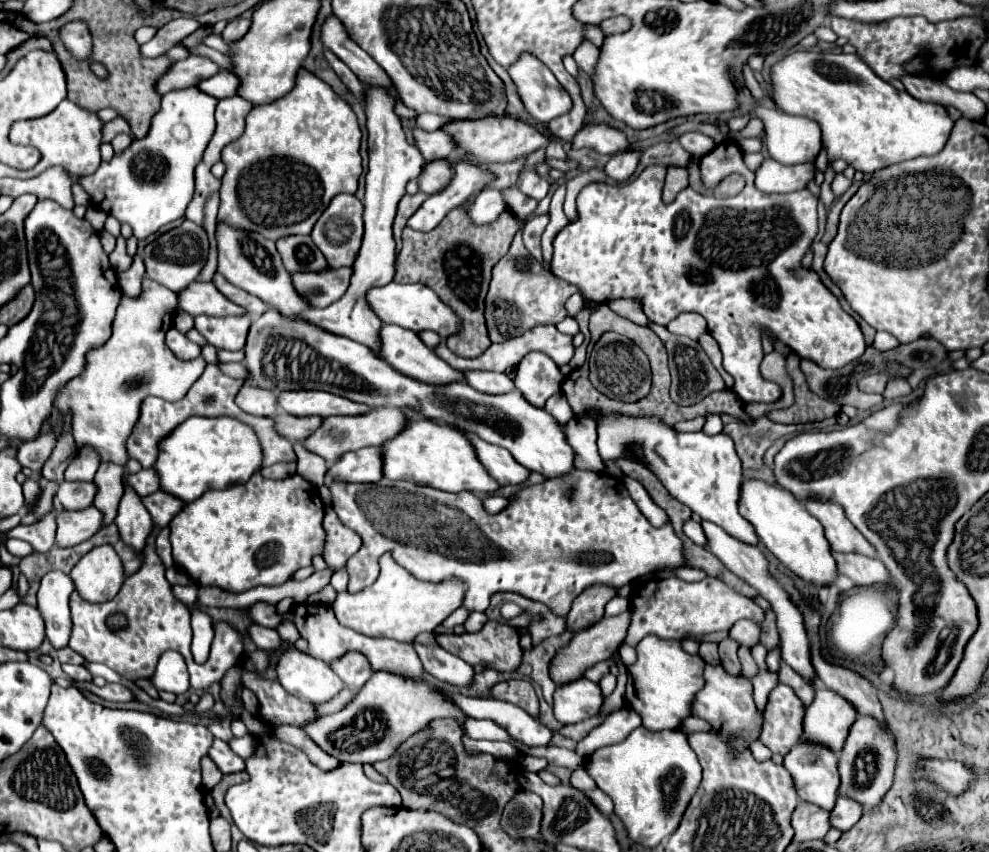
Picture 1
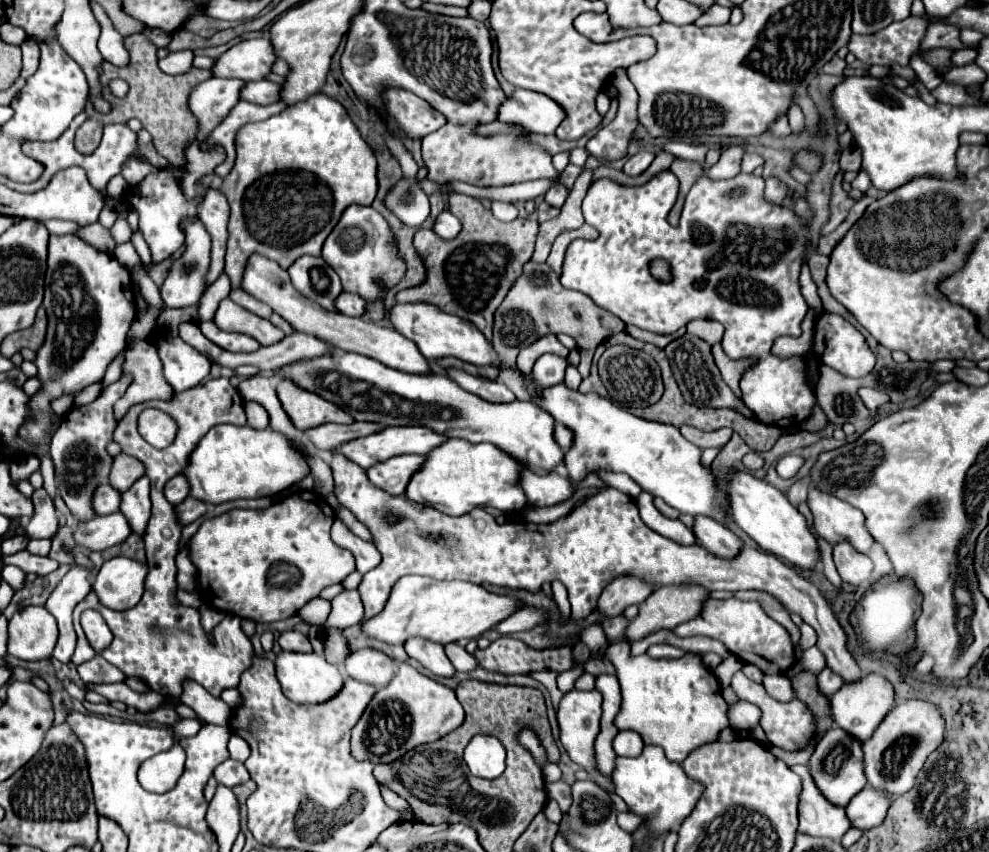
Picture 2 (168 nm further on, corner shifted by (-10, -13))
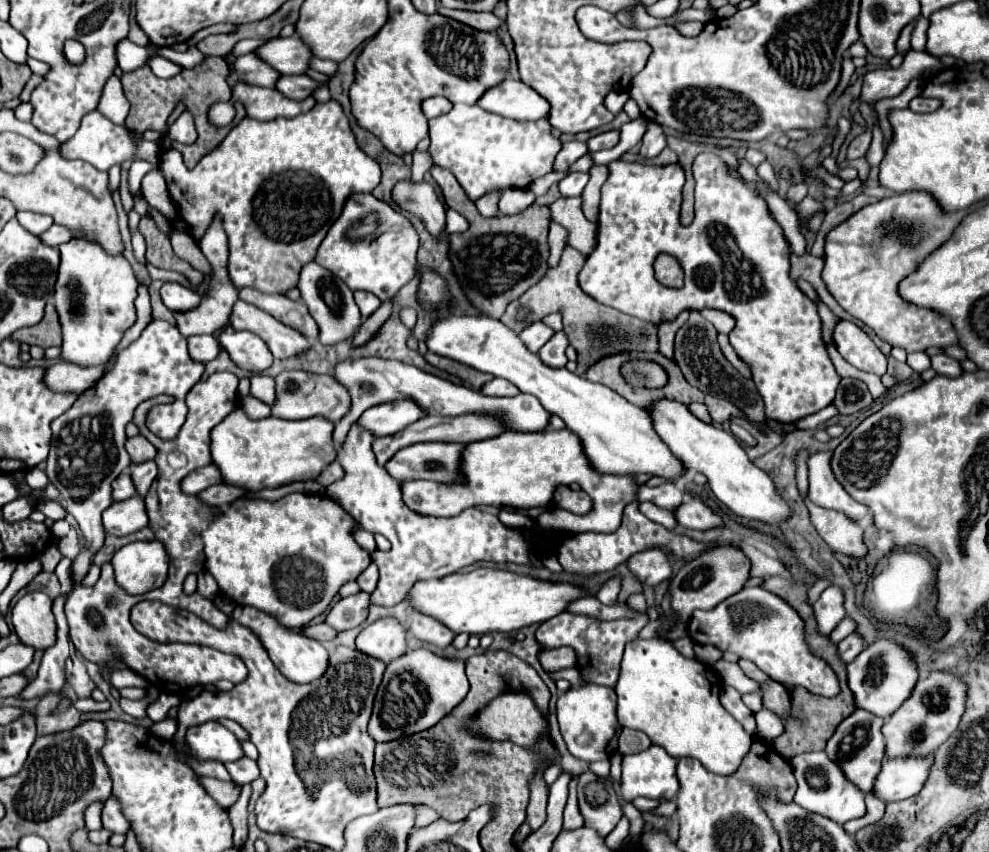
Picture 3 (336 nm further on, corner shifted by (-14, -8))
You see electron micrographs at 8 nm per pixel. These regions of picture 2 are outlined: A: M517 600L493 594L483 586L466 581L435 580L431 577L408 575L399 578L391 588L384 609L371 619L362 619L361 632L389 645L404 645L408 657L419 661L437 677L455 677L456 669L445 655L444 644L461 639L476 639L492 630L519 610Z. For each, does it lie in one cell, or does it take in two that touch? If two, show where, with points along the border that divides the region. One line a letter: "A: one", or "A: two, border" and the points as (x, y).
A: two, border (404, 644), (409, 638), (416, 636), (443, 644)

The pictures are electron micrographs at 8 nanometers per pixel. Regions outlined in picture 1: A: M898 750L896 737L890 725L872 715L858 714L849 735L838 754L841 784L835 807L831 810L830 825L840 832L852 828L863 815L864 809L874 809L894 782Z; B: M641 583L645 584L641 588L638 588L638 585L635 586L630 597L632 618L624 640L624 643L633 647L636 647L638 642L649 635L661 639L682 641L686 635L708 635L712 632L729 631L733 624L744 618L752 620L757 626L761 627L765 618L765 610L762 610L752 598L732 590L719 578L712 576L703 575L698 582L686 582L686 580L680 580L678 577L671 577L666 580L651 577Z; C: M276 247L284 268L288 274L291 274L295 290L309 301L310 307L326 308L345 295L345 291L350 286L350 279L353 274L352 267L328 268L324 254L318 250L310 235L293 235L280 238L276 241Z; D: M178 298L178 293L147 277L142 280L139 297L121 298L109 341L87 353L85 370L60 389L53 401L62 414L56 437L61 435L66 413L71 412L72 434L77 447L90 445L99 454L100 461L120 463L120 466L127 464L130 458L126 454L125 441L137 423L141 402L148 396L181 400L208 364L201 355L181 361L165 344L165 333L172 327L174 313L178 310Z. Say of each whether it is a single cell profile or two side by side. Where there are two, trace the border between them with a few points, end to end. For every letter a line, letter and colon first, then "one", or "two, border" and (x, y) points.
A: two, border (838, 795), (847, 795), (855, 799), (864, 808)
B: one
C: two, border (327, 268), (320, 272), (296, 272), (291, 275)
D: one

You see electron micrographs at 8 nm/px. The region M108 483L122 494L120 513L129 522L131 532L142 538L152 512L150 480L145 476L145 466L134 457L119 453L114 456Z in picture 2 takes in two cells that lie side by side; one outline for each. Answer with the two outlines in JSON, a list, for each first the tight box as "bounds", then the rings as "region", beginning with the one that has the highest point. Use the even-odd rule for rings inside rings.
[{"bounds":[108,452,145,494],"region":[[[122,452],[114,456],[108,483],[119,491],[119,494],[126,494],[133,483],[143,476],[145,476],[143,463],[134,457],[124,455]]]},{"bounds":[120,476,152,538],"region":[[[147,476],[137,479],[133,486],[122,494],[120,513],[126,517],[131,532],[142,538],[145,535],[152,512],[150,480]]]}]

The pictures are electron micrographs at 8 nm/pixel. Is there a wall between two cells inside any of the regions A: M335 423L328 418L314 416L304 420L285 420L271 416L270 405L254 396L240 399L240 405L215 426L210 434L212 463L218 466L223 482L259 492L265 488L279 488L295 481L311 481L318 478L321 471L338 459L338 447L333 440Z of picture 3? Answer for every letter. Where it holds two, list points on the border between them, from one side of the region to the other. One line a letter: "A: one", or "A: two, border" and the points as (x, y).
A: two, border (239, 406), (252, 419), (270, 415)

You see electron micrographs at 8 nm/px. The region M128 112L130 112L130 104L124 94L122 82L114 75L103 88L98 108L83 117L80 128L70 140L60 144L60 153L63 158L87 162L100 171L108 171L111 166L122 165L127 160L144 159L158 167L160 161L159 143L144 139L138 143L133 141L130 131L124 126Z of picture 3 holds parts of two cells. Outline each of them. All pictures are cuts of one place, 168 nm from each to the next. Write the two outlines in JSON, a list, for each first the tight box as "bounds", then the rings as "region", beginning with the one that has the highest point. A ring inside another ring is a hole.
[{"bounds":[96,75,130,125],"region":[[[116,75],[106,82],[96,110],[117,125],[124,125],[126,122],[130,104],[124,94],[122,82]]]},{"bounds":[60,110,160,171],"region":[[[93,110],[83,117],[80,128],[75,135],[65,143],[60,144],[60,153],[63,158],[69,160],[81,160],[94,166],[96,170],[108,171],[115,164],[135,160],[147,160],[158,167],[160,161],[159,143],[142,139],[136,143],[132,140],[130,131],[124,125],[117,125],[111,120],[104,118],[98,110]]]}]

